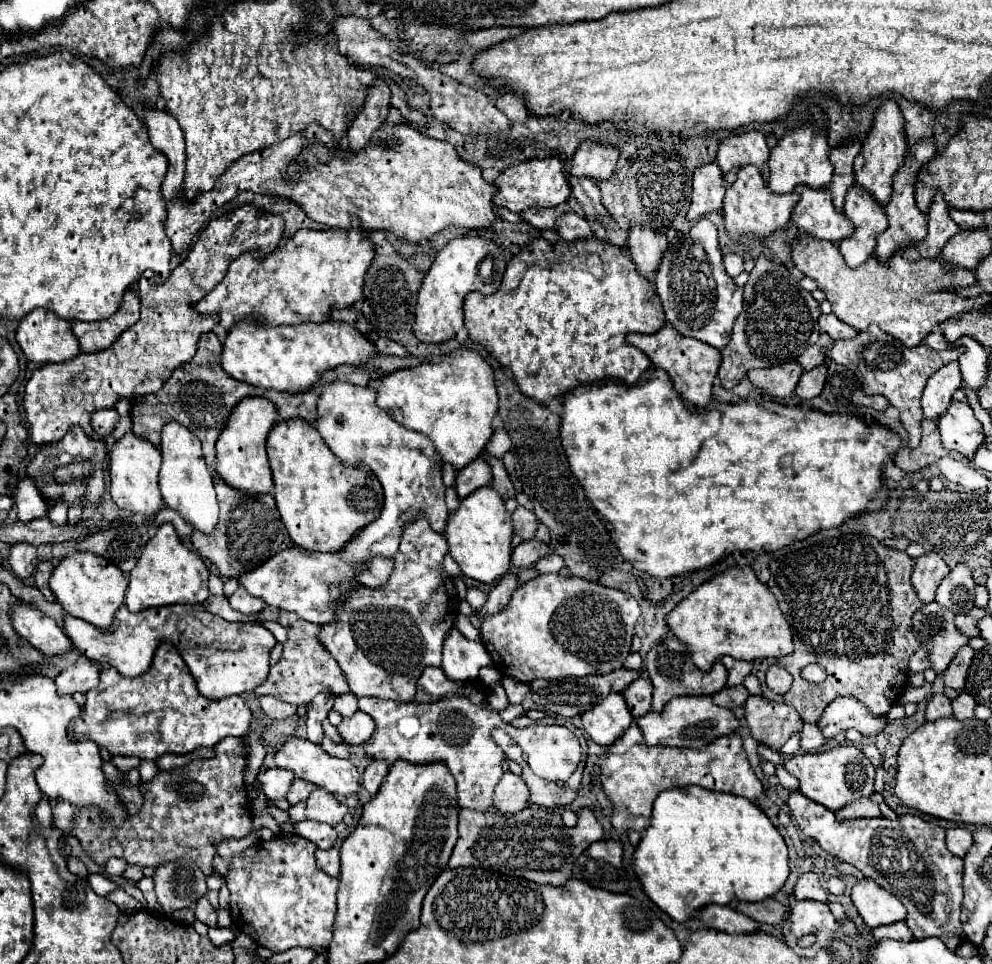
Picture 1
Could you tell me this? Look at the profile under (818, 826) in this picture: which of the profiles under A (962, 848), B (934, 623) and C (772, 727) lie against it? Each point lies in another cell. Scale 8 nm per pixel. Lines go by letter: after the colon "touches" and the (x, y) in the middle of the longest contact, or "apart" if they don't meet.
A: touches (949, 849)
B: apart
C: apart

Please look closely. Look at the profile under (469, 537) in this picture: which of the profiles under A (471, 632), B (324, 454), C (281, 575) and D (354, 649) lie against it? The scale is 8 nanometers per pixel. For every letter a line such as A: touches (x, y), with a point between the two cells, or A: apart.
A: apart
B: apart
C: touches (445, 522)
D: touches (446, 543)

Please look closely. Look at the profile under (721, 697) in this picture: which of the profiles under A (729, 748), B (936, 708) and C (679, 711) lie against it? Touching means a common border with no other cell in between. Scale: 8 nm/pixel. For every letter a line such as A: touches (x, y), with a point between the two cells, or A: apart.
A: apart
B: apart
C: touches (719, 705)

